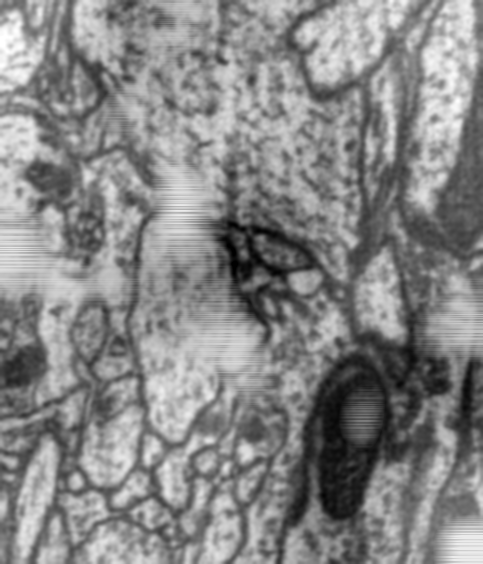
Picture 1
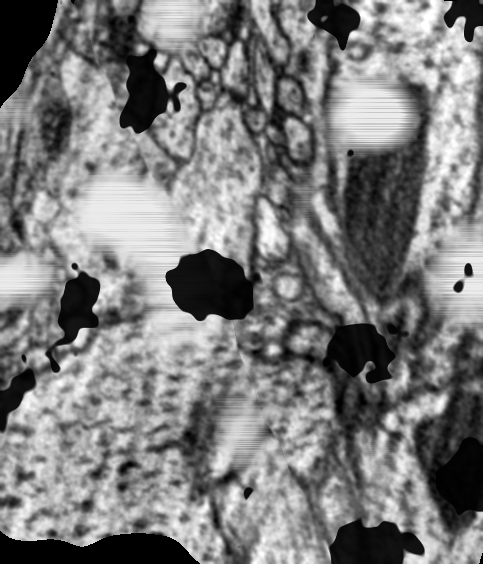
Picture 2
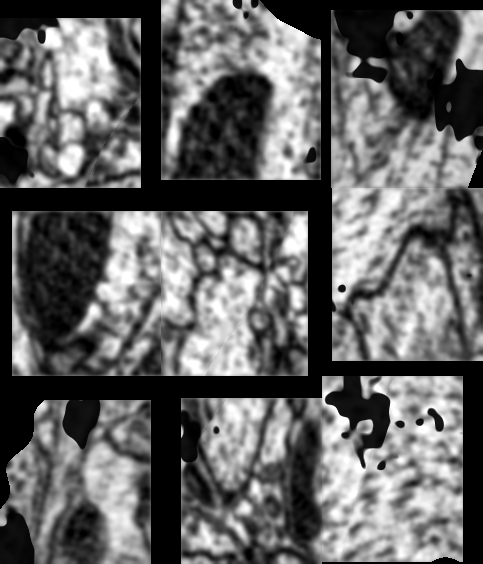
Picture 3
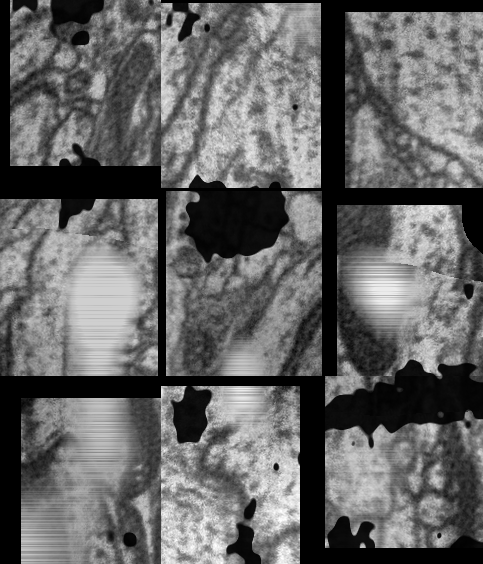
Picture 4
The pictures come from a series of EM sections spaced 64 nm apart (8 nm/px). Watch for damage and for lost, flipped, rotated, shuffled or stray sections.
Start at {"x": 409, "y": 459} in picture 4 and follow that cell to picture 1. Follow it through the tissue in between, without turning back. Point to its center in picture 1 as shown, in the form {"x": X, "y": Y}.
{"x": 206, "y": 463}

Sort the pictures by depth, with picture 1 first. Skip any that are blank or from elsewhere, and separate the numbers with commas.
1, 2, 3, 4

